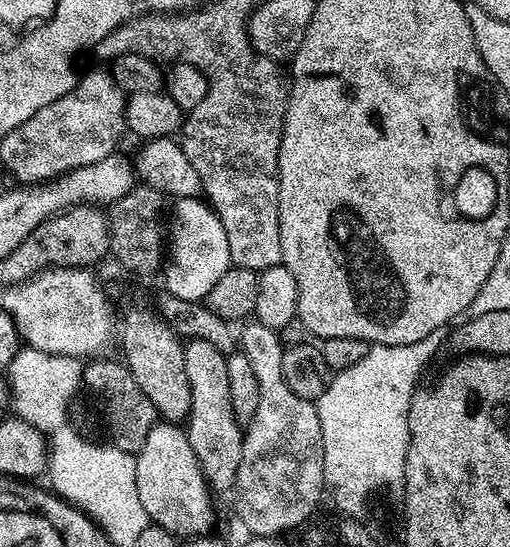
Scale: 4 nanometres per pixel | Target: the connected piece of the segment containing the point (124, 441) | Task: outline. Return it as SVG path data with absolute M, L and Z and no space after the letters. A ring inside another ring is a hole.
M103 358L92 359L84 367L82 387L85 392L87 388L104 426L107 427L106 439L121 450L138 454L141 446L145 446L145 438L149 438L149 430L157 423L153 402L145 398L141 386L137 386L137 378L133 378L126 363L99 359Z

